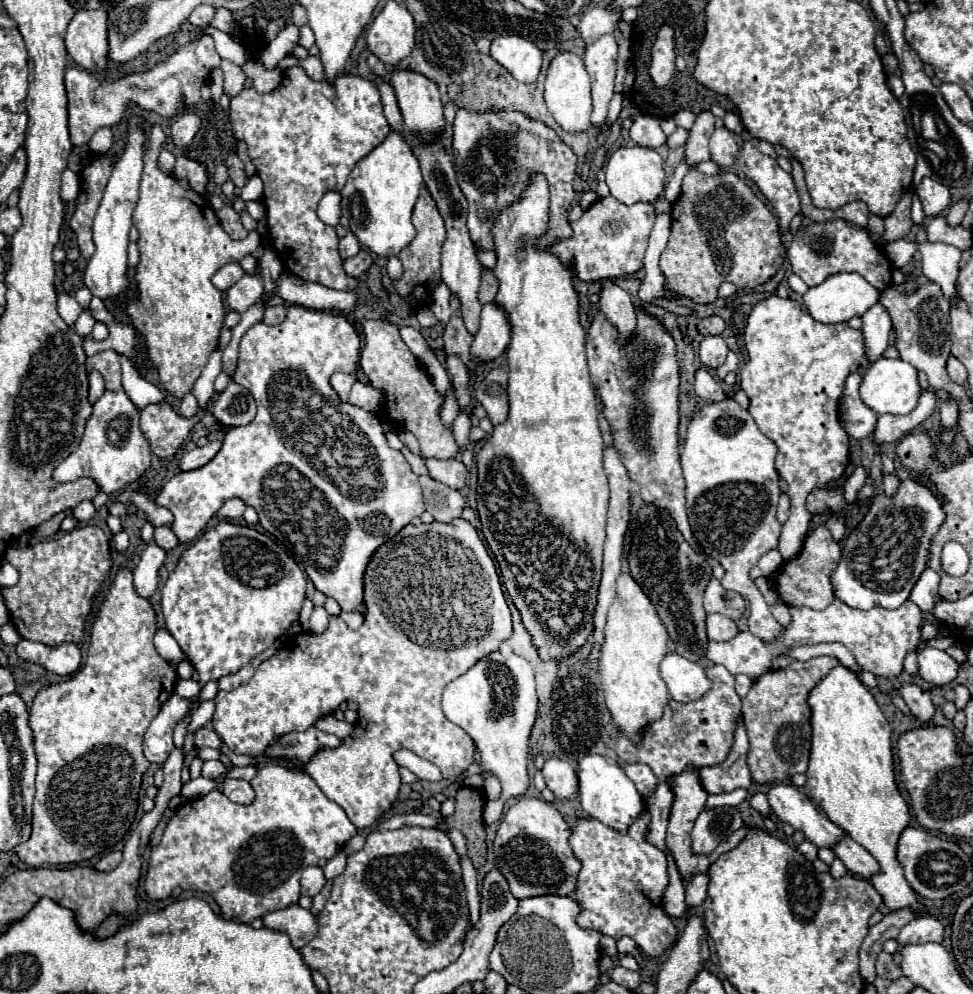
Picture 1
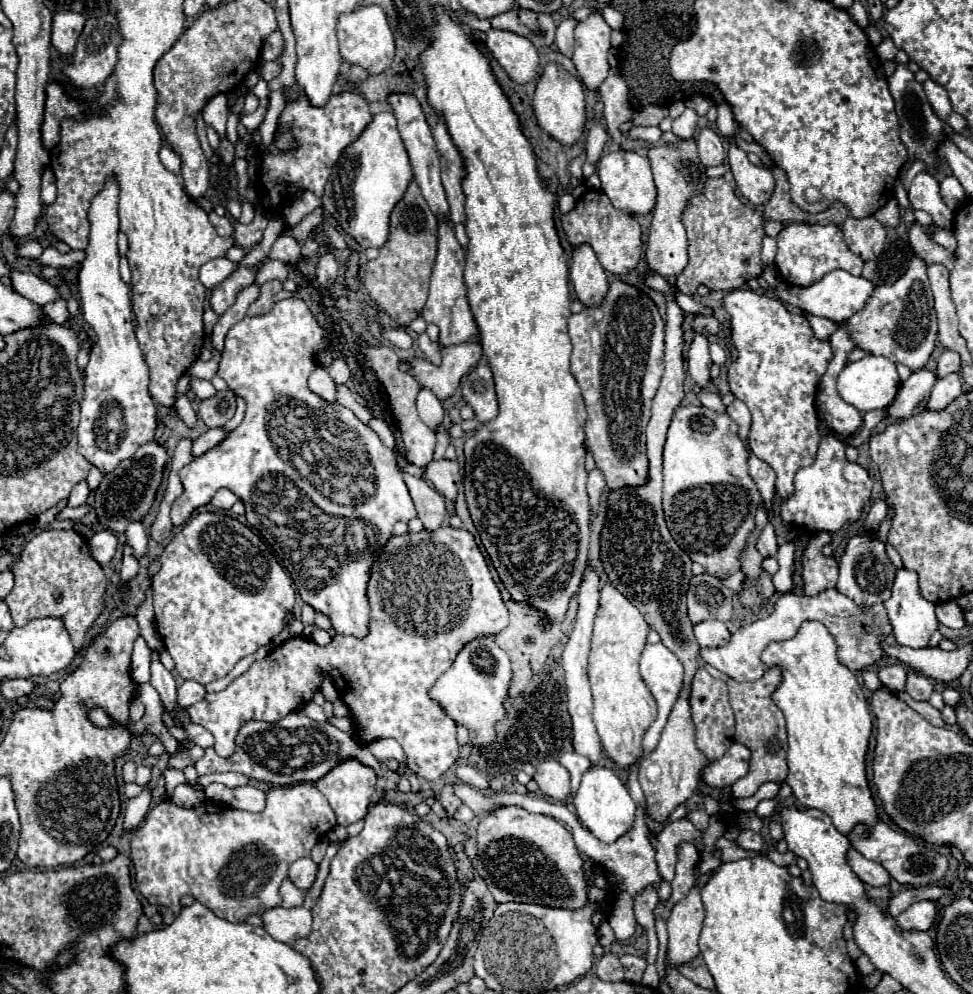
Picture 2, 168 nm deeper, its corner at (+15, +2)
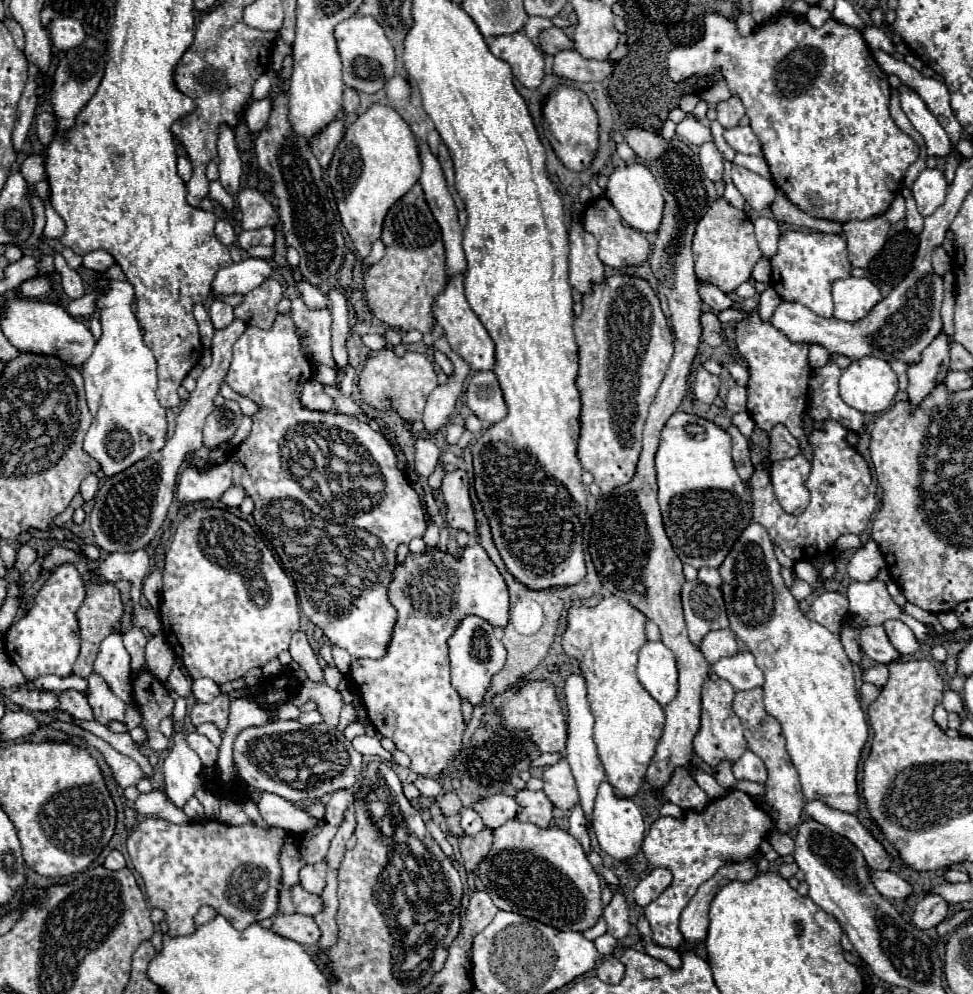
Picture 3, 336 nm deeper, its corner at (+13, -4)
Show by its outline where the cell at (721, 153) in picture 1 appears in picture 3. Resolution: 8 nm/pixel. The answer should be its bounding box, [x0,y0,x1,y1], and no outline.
[700,142,724,182]

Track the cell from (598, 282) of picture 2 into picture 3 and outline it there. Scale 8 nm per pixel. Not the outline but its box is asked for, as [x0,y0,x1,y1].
[570,218,604,296]

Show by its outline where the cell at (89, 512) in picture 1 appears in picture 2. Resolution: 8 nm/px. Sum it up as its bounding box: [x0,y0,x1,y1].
[68,480,90,506]

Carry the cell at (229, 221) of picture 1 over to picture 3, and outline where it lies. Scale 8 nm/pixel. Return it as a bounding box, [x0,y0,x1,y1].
[216,220,236,246]

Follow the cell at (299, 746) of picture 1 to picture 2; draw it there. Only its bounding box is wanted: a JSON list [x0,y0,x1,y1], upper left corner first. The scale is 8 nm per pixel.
[196,710,382,786]

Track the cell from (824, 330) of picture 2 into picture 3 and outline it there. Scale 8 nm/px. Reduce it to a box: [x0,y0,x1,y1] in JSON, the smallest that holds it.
[810,344,830,368]

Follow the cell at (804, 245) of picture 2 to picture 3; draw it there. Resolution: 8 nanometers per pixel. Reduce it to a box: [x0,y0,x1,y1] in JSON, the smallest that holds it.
[770,230,852,316]

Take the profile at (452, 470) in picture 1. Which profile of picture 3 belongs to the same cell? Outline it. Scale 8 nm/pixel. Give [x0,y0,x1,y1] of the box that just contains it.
[440,470,476,536]

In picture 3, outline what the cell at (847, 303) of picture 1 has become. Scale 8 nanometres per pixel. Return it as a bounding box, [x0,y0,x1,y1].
[832,278,882,322]

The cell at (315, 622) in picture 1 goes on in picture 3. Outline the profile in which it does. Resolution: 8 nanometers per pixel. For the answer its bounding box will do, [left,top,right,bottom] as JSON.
[324,664,344,690]

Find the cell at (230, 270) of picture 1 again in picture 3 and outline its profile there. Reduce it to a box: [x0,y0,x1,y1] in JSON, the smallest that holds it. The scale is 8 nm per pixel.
[212,258,272,294]

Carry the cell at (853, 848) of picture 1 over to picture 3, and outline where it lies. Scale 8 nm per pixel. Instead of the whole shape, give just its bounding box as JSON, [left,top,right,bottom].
[870,870,912,898]

